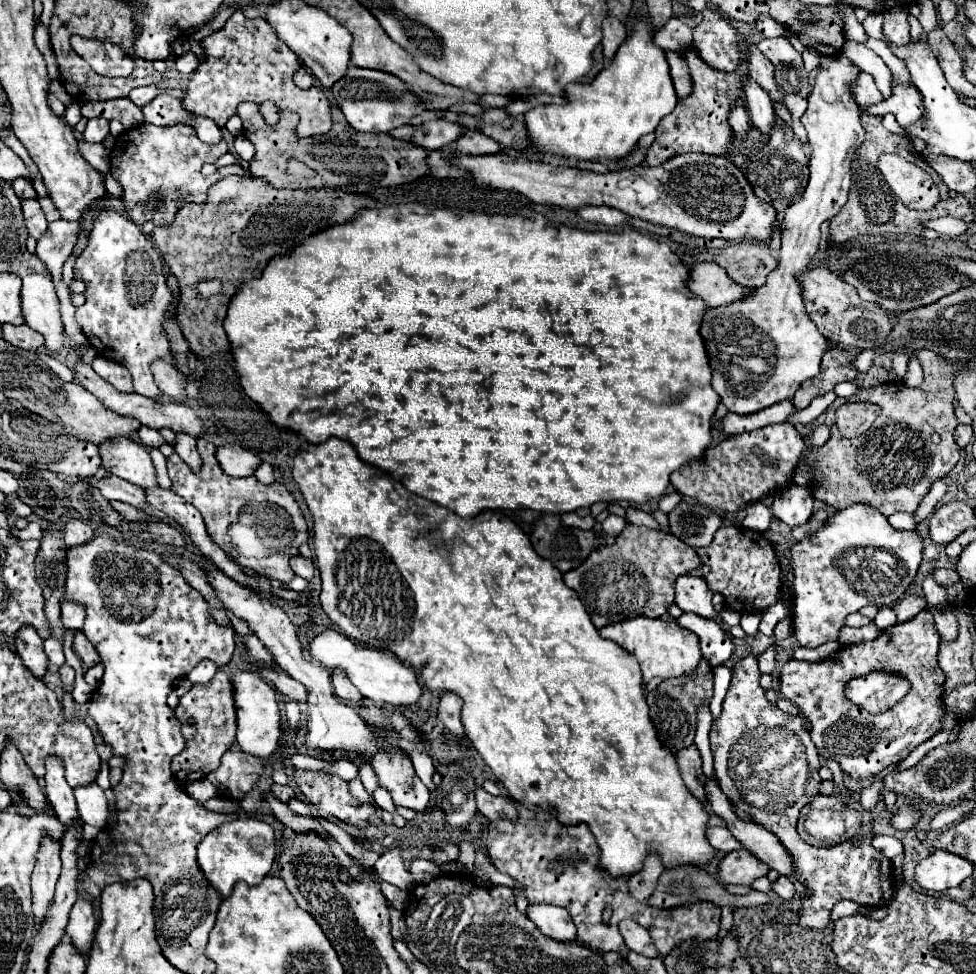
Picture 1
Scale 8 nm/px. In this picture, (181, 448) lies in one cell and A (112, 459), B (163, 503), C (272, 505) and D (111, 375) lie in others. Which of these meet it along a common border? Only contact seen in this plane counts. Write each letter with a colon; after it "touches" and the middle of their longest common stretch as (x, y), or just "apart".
A: apart
B: apart
C: touches (186, 462)
D: apart

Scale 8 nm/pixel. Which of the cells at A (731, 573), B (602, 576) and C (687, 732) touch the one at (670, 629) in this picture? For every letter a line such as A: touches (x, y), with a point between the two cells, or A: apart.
A: apart
B: touches (630, 618)
C: touches (686, 673)

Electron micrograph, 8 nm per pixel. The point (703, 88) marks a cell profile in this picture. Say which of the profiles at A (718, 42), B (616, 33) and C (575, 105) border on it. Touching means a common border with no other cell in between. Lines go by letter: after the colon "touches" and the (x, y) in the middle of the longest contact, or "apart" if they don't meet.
A: touches (716, 67)
B: apart
C: touches (666, 115)

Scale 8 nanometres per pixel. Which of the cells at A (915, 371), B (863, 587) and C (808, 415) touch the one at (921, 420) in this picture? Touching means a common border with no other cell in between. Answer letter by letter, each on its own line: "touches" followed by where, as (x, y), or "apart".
A: touches (922, 373)
B: touches (868, 506)
C: touches (830, 404)

